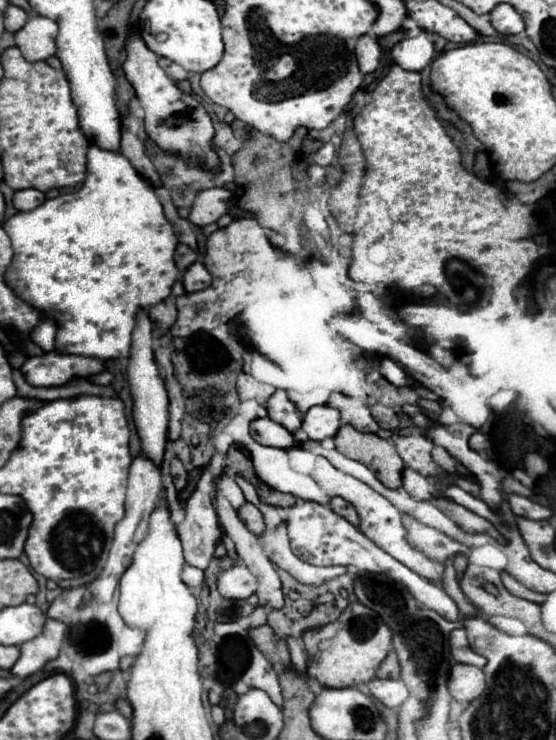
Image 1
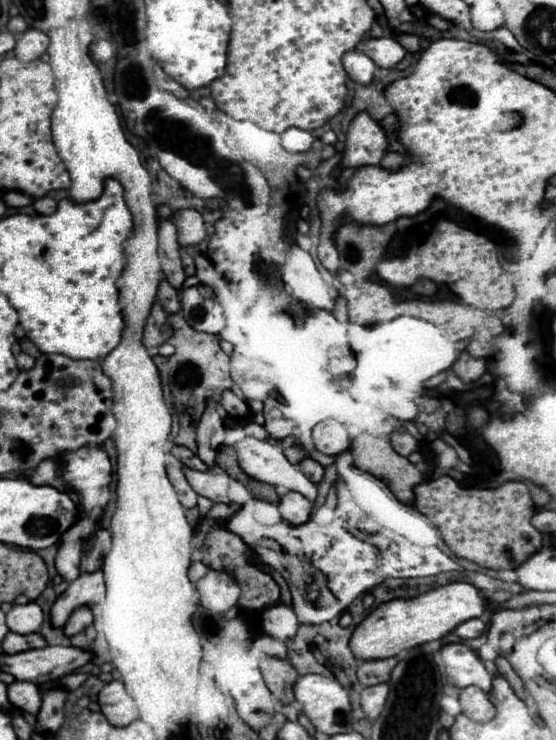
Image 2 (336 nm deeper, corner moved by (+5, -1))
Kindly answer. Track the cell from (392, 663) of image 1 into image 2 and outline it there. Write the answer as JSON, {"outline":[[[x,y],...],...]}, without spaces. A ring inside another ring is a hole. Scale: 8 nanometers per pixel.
{"outline":[[[395,657],[389,659],[377,659],[377,661],[365,661],[357,669],[357,679],[361,685],[377,685],[387,683],[393,667],[397,665]]]}

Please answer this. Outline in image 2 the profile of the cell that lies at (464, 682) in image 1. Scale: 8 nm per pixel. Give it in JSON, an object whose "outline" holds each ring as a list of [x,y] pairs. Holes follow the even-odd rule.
{"outline":[[[473,685],[461,689],[459,703],[461,703],[461,711],[473,721],[489,721],[495,713],[495,707],[489,701],[489,695]]]}

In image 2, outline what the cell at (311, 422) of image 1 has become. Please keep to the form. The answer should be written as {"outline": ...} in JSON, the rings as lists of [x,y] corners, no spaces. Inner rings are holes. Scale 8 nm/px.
{"outline":[[[337,421],[317,423],[313,427],[313,443],[317,451],[321,451],[323,455],[331,455],[331,457],[347,451],[351,445],[347,429]]]}

